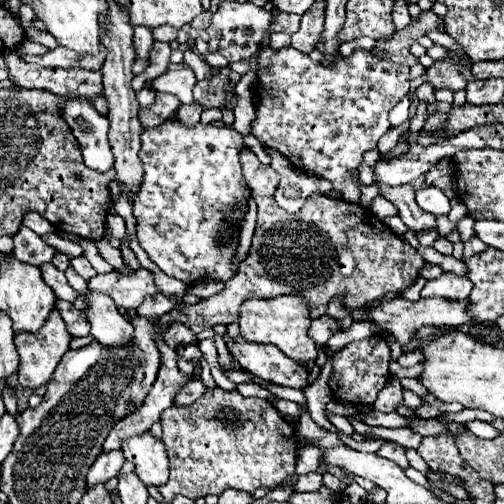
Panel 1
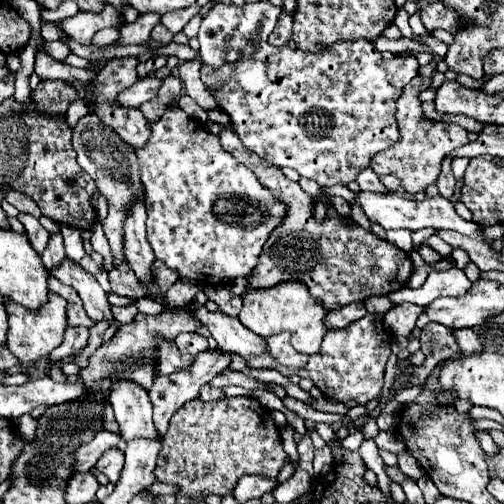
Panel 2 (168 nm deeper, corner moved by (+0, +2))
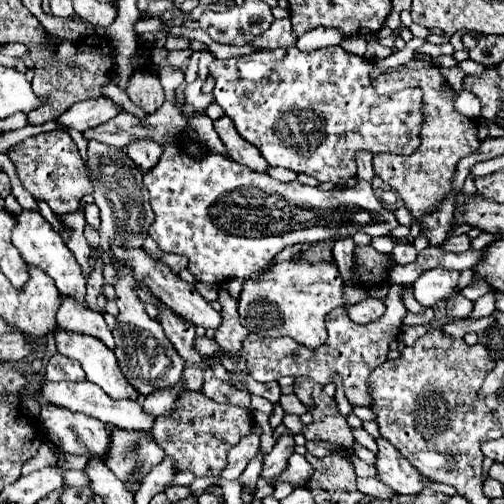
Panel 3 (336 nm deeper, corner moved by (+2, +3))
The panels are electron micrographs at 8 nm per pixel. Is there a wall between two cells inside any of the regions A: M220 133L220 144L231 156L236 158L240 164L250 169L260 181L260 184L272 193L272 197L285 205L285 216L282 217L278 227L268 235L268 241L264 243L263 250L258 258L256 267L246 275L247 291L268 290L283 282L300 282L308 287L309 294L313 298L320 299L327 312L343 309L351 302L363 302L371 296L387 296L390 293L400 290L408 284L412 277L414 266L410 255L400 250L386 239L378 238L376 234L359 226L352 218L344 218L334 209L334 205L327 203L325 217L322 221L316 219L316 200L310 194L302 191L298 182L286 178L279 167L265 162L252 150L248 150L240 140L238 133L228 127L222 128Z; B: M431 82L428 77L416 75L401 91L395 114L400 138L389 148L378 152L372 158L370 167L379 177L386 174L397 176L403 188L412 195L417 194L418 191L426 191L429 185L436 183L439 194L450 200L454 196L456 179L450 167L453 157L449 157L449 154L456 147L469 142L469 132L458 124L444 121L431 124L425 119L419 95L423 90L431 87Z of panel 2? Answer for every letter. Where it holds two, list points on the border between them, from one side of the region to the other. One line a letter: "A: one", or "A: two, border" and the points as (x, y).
A: one
B: two, border (448, 156), (446, 155), (441, 160), (436, 182)

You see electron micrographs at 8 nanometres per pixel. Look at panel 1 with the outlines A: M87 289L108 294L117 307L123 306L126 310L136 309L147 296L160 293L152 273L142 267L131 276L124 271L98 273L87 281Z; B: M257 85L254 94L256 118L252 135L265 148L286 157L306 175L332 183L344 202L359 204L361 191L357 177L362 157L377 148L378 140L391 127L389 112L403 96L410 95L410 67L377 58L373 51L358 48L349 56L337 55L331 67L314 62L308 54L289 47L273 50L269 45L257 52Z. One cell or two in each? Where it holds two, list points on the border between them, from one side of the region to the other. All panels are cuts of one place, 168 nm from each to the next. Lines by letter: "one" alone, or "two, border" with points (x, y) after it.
A: one
B: one

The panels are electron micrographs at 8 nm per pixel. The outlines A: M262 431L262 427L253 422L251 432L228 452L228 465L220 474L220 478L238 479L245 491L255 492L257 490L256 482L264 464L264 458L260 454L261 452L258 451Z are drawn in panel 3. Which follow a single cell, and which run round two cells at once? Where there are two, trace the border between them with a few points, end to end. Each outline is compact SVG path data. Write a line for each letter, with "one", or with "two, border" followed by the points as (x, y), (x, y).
A: two, border (258, 451), (248, 461), (238, 478)

